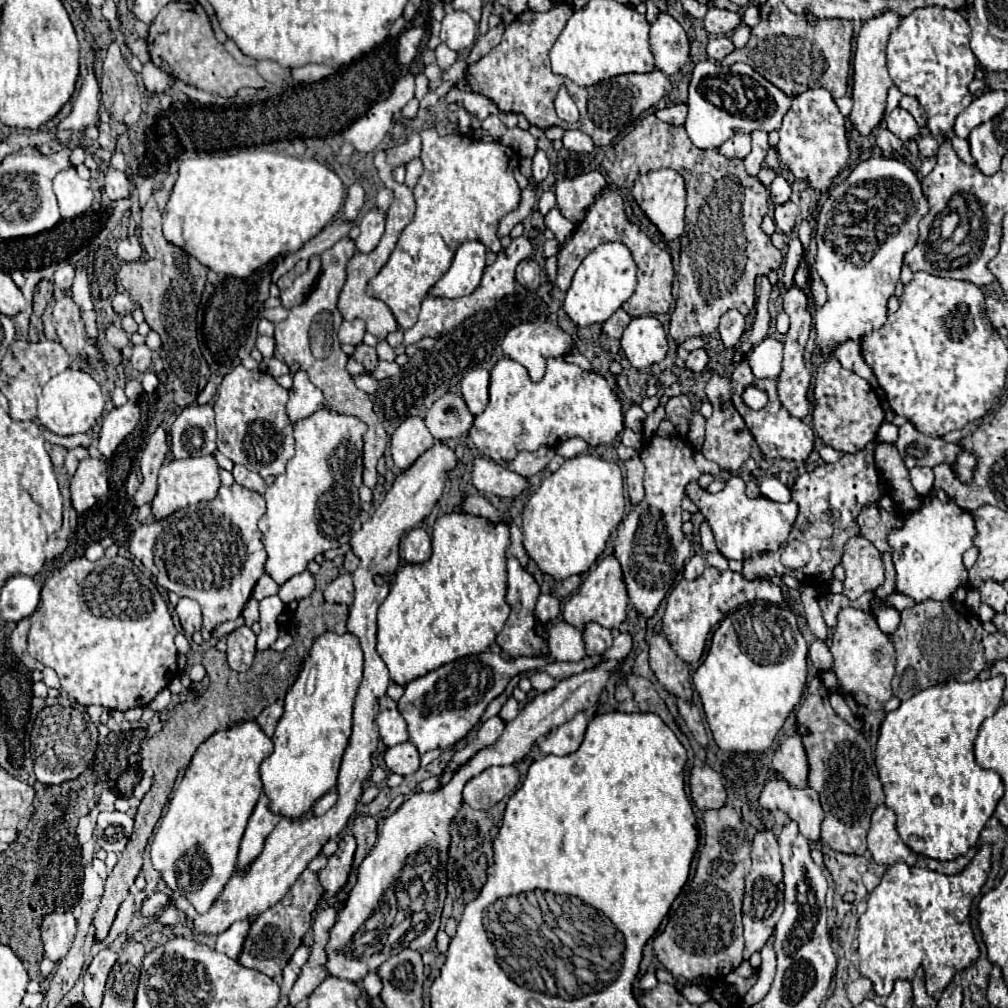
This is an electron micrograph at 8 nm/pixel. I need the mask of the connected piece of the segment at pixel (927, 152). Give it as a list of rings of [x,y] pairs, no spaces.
[[[928,134],[928,136],[920,136],[918,138],[918,146],[920,146],[920,154],[926,156],[926,158],[930,158],[930,156],[936,156],[938,154],[940,142],[932,134]]]

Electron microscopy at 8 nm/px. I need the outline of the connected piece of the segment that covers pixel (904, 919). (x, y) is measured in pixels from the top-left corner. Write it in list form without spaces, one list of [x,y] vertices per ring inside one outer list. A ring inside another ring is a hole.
[[[982,844],[982,848],[976,852],[976,856],[970,860],[966,870],[954,876],[946,876],[940,872],[932,872],[928,868],[908,866],[904,862],[896,862],[890,866],[882,882],[870,892],[868,896],[868,908],[858,920],[858,954],[860,954],[860,974],[870,978],[874,982],[874,992],[878,996],[888,996],[894,988],[894,982],[898,978],[912,980],[918,966],[924,966],[926,970],[926,990],[930,996],[940,994],[954,978],[958,970],[968,968],[972,962],[978,960],[980,948],[974,938],[972,926],[970,926],[970,906],[972,900],[980,894],[988,872],[990,872],[990,844]]]

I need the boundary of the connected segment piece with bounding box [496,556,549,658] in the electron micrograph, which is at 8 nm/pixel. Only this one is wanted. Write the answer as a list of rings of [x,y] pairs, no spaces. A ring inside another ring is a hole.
[[[514,556],[508,558],[508,594],[506,594],[506,602],[510,606],[510,616],[508,616],[502,632],[496,636],[496,642],[498,642],[498,646],[510,658],[520,656],[533,657],[540,652],[541,654],[547,654],[549,652],[546,642],[534,630],[534,614],[532,614],[532,610],[536,606],[538,594],[540,594],[540,586],[534,580],[534,576],[520,566],[518,558],[514,558]]]

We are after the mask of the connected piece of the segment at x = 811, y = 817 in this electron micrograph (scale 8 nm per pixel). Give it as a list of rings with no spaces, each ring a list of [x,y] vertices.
[[[782,776],[766,782],[760,794],[760,806],[766,810],[782,810],[798,822],[800,832],[808,840],[820,838],[820,822],[824,818],[818,794],[812,788],[794,788]]]

